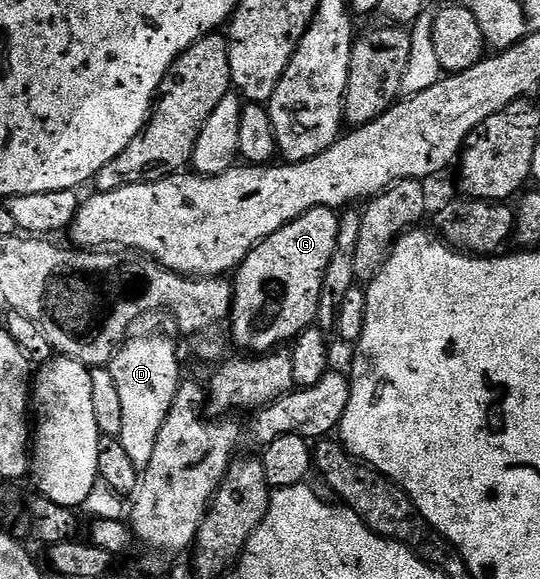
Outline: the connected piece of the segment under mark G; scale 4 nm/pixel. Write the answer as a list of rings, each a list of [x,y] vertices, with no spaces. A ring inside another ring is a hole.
[[[314,208],[305,214],[301,214],[301,218],[297,218],[293,222],[289,222],[285,226],[281,226],[281,230],[277,230],[273,234],[269,234],[269,238],[265,238],[250,254],[239,263],[238,268],[233,273],[233,291],[231,293],[231,314],[229,317],[229,325],[231,324],[231,332],[229,328],[229,340],[232,345],[236,344],[236,349],[242,350],[247,354],[262,354],[278,349],[280,346],[293,342],[302,334],[305,329],[312,327],[319,319],[319,303],[321,302],[321,282],[325,282],[325,270],[329,267],[329,261],[333,258],[333,250],[337,250],[337,230],[339,229],[340,213],[334,208]]]

